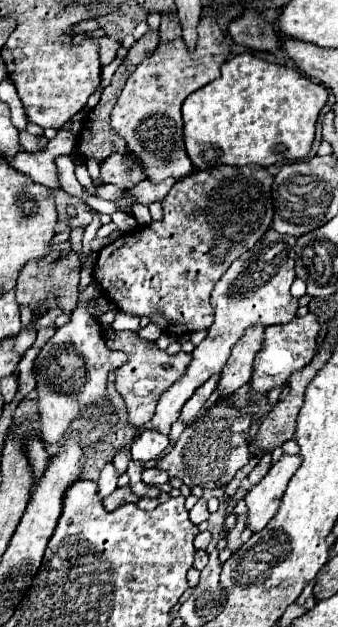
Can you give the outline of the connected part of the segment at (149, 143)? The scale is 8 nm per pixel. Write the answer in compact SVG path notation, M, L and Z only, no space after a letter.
M202 16L194 52L188 50L182 38L166 42L166 46L160 44L150 54L150 58L144 58L128 78L112 110L112 128L126 140L128 148L134 150L138 160L144 164L148 180L160 182L170 176L180 180L194 170L184 150L180 106L186 96L220 76L220 66L228 60L228 54L230 44L226 44L224 32L218 28L214 18Z

